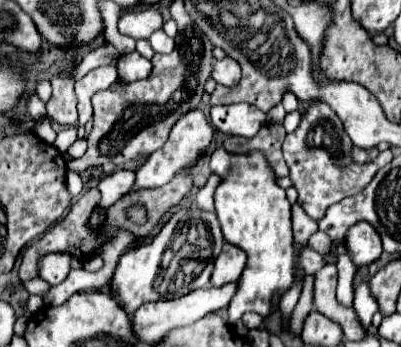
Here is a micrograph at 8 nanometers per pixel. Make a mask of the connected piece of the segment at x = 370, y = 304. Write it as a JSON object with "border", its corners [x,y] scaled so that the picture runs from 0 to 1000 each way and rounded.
{"border":[[[913,810],[893,816],[878,890],[883,890],[888,908],[898,914],[898,942],[908,942],[908,954],[918,954],[918,942],[923,942],[923,931],[928,931],[928,908],[943,896],[943,879],[938,879],[938,862],[928,856],[928,844],[923,844]]]}

